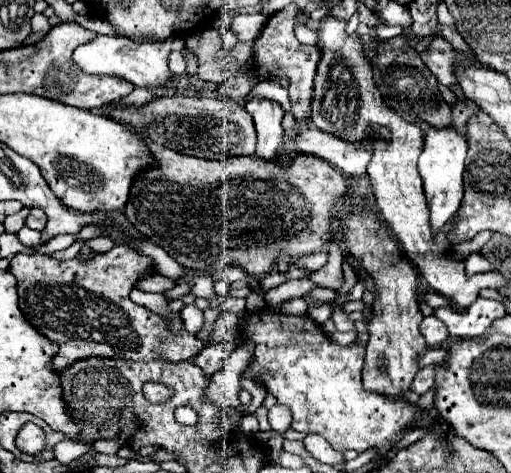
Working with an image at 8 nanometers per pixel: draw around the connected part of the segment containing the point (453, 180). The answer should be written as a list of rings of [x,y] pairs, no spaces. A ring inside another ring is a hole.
[[[430,128],[426,132],[424,150],[418,162],[418,172],[424,182],[424,194],[426,194],[426,202],[430,210],[430,226],[434,236],[456,216],[462,204],[462,198],[464,198],[462,174],[464,174],[466,150],[468,150],[468,142],[456,128],[442,128],[442,130]]]

